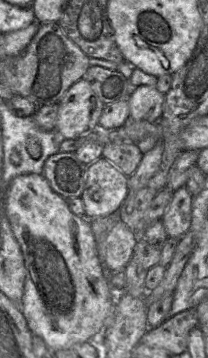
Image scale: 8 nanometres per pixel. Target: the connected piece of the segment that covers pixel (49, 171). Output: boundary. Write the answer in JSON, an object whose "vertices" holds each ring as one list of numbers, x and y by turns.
{"vertices":[[58,152,47,158,43,167,43,175,52,189,63,198,80,197,86,184,88,165,81,162,73,152]]}

